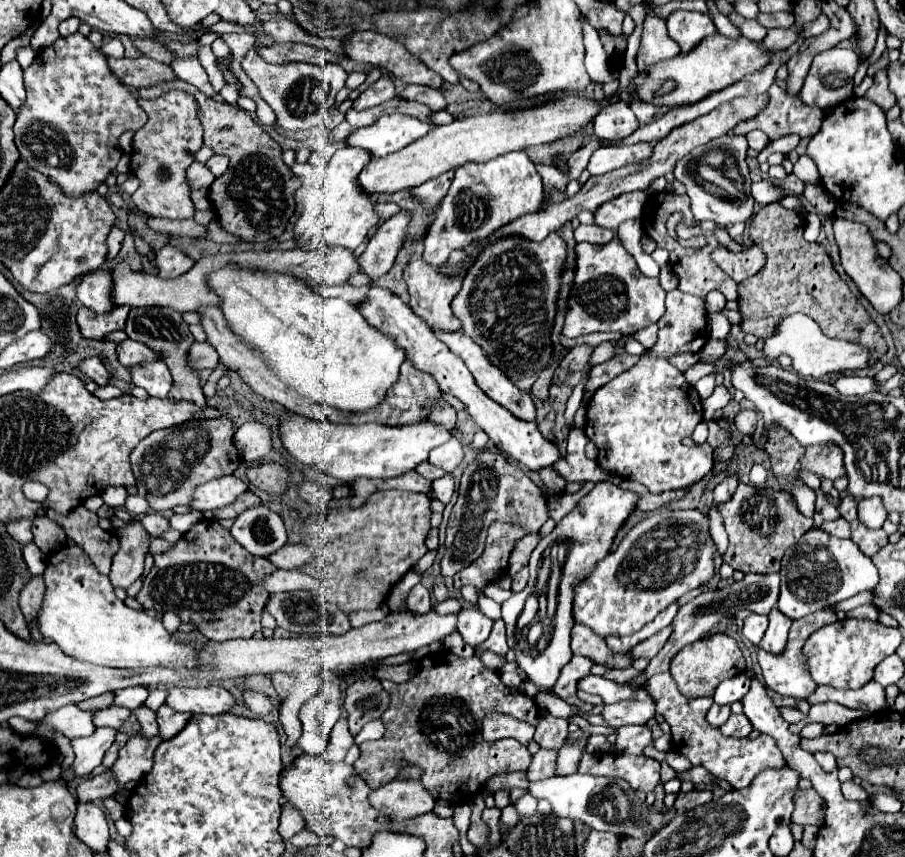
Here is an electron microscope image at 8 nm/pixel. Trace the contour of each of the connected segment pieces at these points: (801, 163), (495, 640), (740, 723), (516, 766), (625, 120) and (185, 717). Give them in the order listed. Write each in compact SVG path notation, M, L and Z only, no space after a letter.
M799 156L799 160L793 164L793 174L803 182L815 182L815 184L819 182L817 170L815 170L809 156Z
M503 620L495 622L489 638L477 650L493 650L493 652L497 652L501 656L507 654L509 646L507 646L507 640L505 640L505 624L503 624Z
M733 714L719 730L723 732L723 736L745 738L745 736L749 736L749 732L753 730L753 726L751 726L751 722L747 720L745 714Z
M441 650L425 656L415 678L409 682L395 684L381 680L381 684L391 698L389 708L381 716L385 734L381 740L359 744L361 756L355 762L357 774L371 788L391 782L399 766L417 764L423 768L423 786L433 798L459 804L469 802L487 778L529 768L531 754L527 746L515 738L485 742L481 722L485 714L501 712L535 724L539 708L529 696L519 694L519 690L507 690L499 674L485 668L477 654L463 660L449 650Z
M613 102L599 112L595 120L595 134L597 138L605 138L605 140L621 140L631 132L635 132L637 126L639 122L631 112L631 108L625 102L621 104Z
M163 704L159 710L157 710L157 724L159 724L159 736L161 740L171 740L173 736L177 736L185 724L189 722L189 714L183 714L183 712L175 712L171 706Z

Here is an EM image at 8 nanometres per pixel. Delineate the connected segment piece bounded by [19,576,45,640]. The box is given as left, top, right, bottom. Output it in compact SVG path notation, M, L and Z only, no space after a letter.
M31 576L31 580L23 586L23 590L19 594L19 606L25 614L25 620L27 620L29 630L35 640L43 638L43 636L39 636L39 632L35 632L35 612L39 612L39 604L43 602L43 592L45 592L43 576Z

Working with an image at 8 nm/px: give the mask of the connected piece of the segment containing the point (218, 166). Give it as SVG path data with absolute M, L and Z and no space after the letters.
M219 154L211 156L205 164L207 164L207 168L209 168L215 176L221 176L221 174L227 170L227 158L225 158L225 156L219 156Z

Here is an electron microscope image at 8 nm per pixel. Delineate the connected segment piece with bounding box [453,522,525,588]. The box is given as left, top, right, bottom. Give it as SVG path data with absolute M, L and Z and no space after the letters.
M503 522L491 524L487 530L483 554L473 564L469 564L467 568L463 568L461 572L457 572L453 576L455 588L461 588L463 584L483 588L491 580L495 580L501 572L505 572L513 544L521 536L525 536L525 532L521 528L513 528Z

